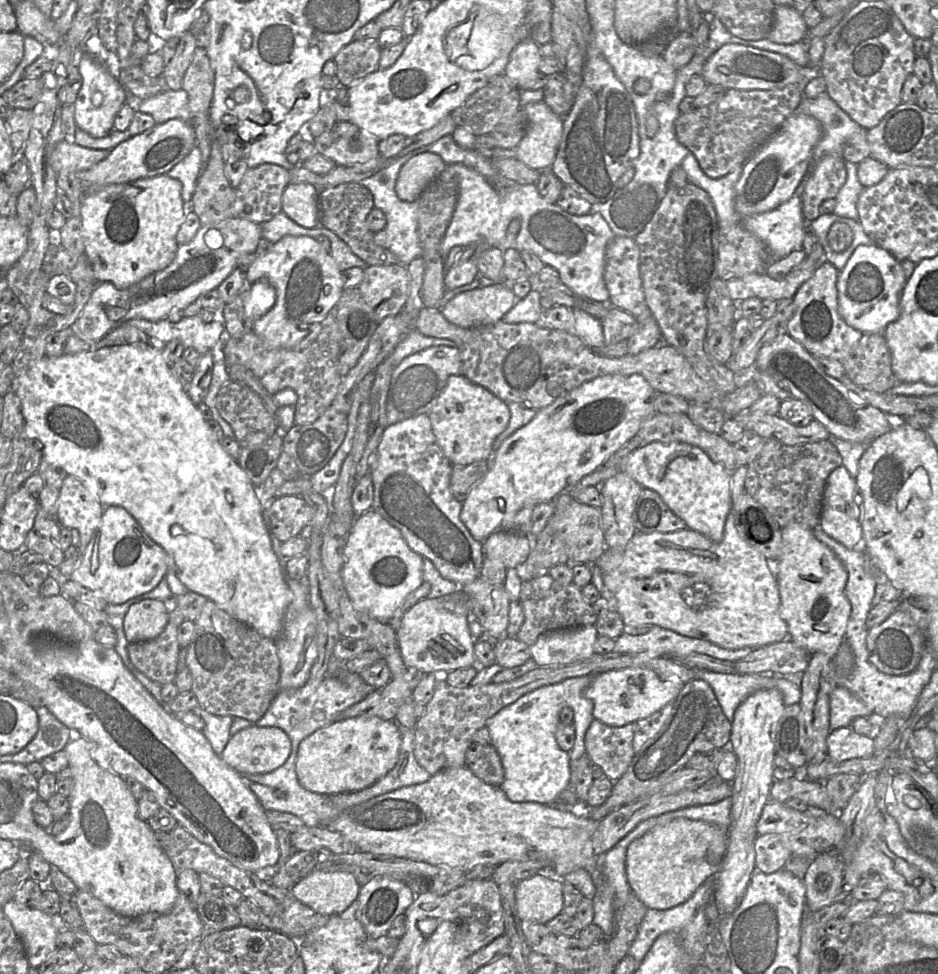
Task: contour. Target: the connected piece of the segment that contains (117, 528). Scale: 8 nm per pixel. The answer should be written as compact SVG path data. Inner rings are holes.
M105 506L100 525L93 534L80 565L71 573L69 580L98 592L108 604L122 604L154 589L168 571L166 552L144 532L136 519L120 506Z

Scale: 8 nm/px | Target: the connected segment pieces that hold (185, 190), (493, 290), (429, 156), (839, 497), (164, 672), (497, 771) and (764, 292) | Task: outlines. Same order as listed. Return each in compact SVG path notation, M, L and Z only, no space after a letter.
M196 145L183 160L177 163L167 173L169 177L175 178L182 183L181 196L188 209L191 208L191 200L201 169L201 151Z
M498 282L462 292L441 308L442 315L450 323L463 328L495 323L516 302L511 285Z
M424 152L414 156L400 169L395 192L403 201L416 201L428 184L444 169L446 163L435 153Z
M842 465L835 468L826 481L818 524L826 535L849 549L863 547L861 524L855 518L854 491L856 491L856 479Z
M168 622L164 631L154 640L129 643L127 646L129 659L135 668L161 686L174 682L177 675L177 663L180 649L178 627L174 625L173 622Z
M473 742L466 753L466 766L486 784L500 787L504 781L505 771L501 757L492 744Z
M806 258L782 279L772 279L767 273L749 274L727 281L732 300L741 302L749 297L779 301L793 298L800 286L816 271L820 263Z

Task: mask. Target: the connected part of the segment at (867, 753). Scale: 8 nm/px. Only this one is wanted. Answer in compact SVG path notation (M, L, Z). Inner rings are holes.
M851 727L830 731L826 745L828 758L836 762L869 758L874 754L874 739L856 733Z

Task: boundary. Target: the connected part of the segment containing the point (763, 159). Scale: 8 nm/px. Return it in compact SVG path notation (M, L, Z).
M794 112L788 117L769 141L743 165L740 179L735 186L735 210L743 217L771 211L788 201L802 182L810 163L815 146L822 137L822 126L810 115Z

